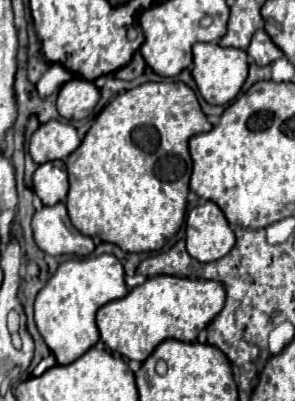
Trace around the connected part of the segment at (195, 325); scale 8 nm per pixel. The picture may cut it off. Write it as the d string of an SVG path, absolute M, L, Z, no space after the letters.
M150 276L144 284L132 288L124 298L104 304L96 314L100 340L128 360L144 362L152 350L168 340L194 342L198 332L222 310L226 292L214 280L190 280L178 276Z

